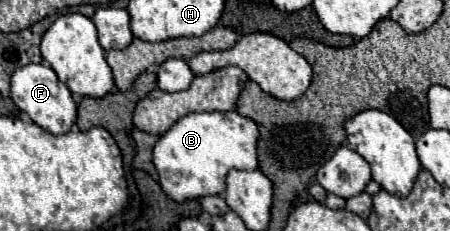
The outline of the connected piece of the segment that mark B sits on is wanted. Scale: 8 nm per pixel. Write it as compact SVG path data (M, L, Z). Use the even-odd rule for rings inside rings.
M202 112L202 114L188 114L180 118L168 132L164 132L156 146L154 146L154 166L158 170L158 182L162 190L168 194L168 198L182 202L192 200L200 196L212 196L222 194L226 184L224 178L228 170L256 170L258 158L256 158L256 142L258 142L258 126L238 112Z

